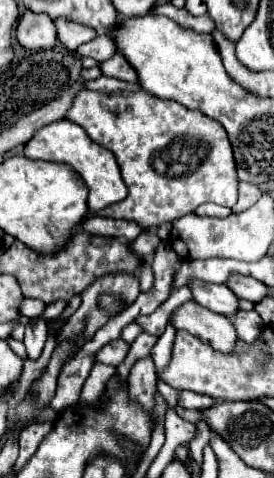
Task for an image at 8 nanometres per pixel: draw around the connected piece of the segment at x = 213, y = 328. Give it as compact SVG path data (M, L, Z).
M193 301L175 309L169 317L169 323L175 329L185 329L191 335L201 337L205 343L221 353L233 353L239 341L239 335L227 317L217 315Z

